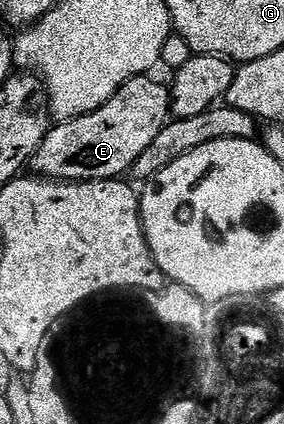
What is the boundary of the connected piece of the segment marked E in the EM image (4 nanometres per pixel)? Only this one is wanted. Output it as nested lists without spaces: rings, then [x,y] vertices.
[[[146,75],[131,79],[103,107],[82,117],[54,124],[33,156],[32,168],[37,168],[34,170],[50,181],[111,181],[124,178],[132,170],[139,155],[143,155],[143,151],[147,151],[147,147],[159,139],[171,120],[173,99],[170,86],[160,85],[151,78]]]

